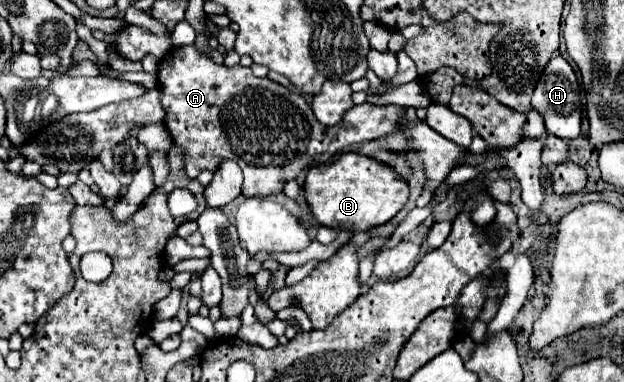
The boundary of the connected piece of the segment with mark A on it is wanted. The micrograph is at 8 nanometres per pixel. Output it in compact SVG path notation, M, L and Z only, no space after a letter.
M196 45L172 47L172 49L160 59L160 63L158 63L158 89L160 89L160 93L162 93L162 97L160 97L160 105L162 105L164 111L166 111L164 125L166 125L168 133L170 133L170 137L172 137L174 145L180 147L182 153L184 153L184 171L186 171L186 175L188 175L190 179L196 179L202 171L212 171L212 173L214 173L216 167L218 167L224 159L232 159L232 161L236 161L236 163L240 165L240 169L244 171L244 185L242 185L242 195L244 195L244 197L268 197L268 195L276 195L276 193L280 193L280 191L284 189L284 185L286 185L288 181L296 179L306 167L316 165L316 163L326 163L330 157L334 157L336 153L342 153L342 151L350 149L352 145L358 145L358 143L364 143L364 141L370 141L370 139L384 137L384 135L396 131L396 125L398 125L400 121L404 121L404 117L402 117L402 109L396 107L396 105L374 107L374 105L362 103L362 105L354 105L352 109L348 109L338 125L326 127L326 125L322 125L320 121L316 121L316 117L314 117L310 105L304 101L304 97L302 97L298 91L288 91L286 87L282 87L282 85L278 85L278 83L274 83L274 81L270 81L268 77L258 79L258 77L252 75L252 69L242 67L242 65L234 65L234 67L216 65L206 53L200 53L200 51L196 49Z

